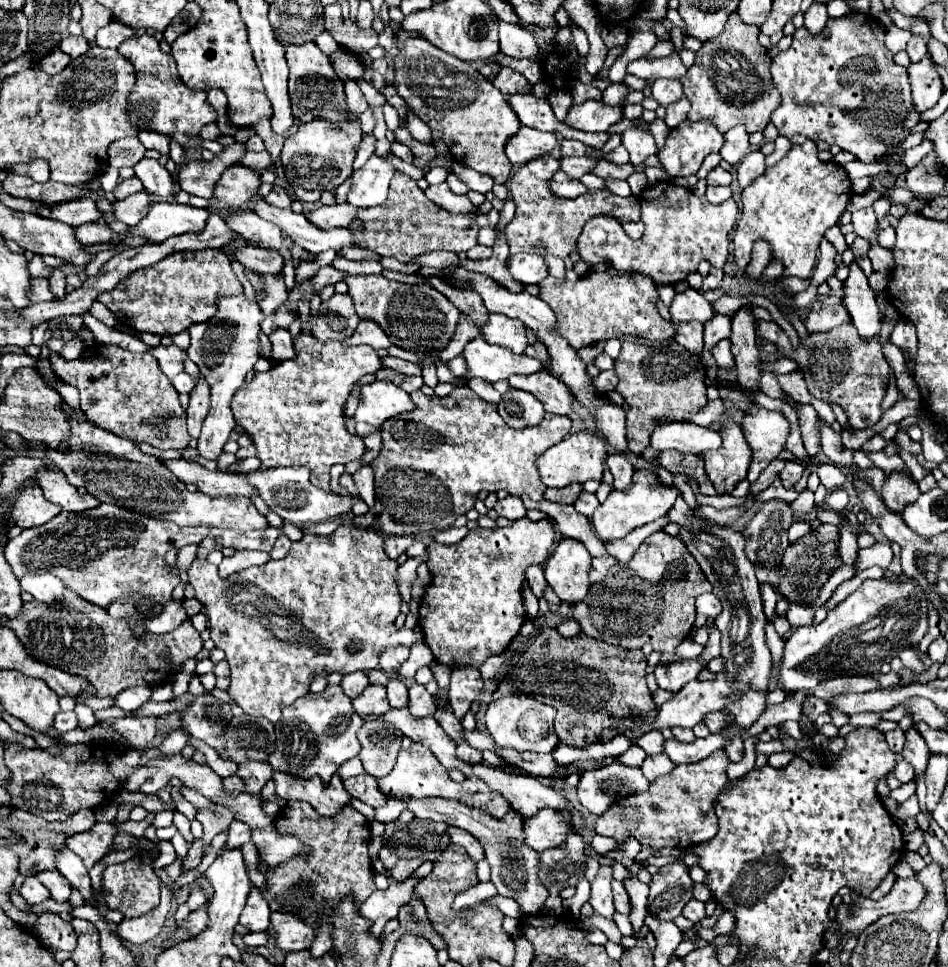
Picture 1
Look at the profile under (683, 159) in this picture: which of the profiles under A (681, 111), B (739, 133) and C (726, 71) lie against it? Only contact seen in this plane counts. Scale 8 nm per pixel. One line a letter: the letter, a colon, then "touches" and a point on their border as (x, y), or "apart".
A: touches (678, 124)
B: touches (722, 144)
C: touches (709, 122)

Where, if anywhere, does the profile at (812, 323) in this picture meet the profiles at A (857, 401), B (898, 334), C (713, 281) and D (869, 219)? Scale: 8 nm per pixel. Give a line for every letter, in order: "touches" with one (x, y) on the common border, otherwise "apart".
A: touches (830, 328)
B: apart
C: apart
D: apart

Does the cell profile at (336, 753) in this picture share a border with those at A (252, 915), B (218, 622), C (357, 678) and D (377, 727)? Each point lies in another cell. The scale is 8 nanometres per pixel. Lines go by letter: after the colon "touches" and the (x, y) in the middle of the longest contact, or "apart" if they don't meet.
A: apart
B: touches (289, 704)
C: touches (344, 692)
D: touches (358, 740)

